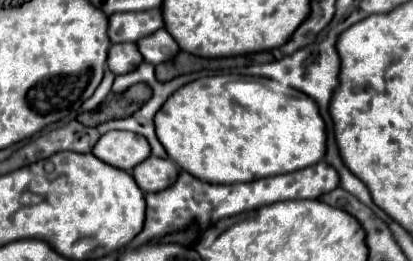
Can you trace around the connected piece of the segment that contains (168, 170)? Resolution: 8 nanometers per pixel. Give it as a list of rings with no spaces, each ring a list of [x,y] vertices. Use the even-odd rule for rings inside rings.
[[[154,155],[132,169],[132,175],[144,193],[166,189],[172,185],[172,181],[176,181],[176,173],[178,169],[170,159],[160,159]]]

